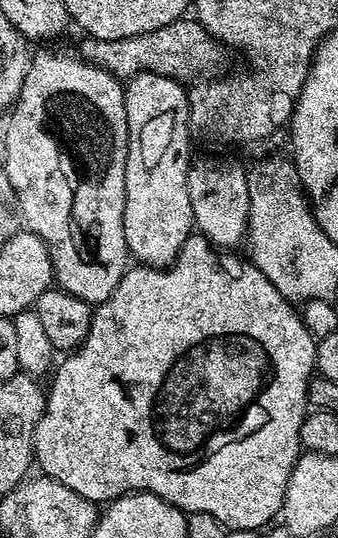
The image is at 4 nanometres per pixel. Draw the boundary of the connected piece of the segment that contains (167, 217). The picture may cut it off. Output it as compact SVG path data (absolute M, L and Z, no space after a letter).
M148 72L131 76L125 89L130 131L124 178L126 247L139 265L168 268L194 228L192 202L188 198L188 170L192 159L190 97L179 81Z

